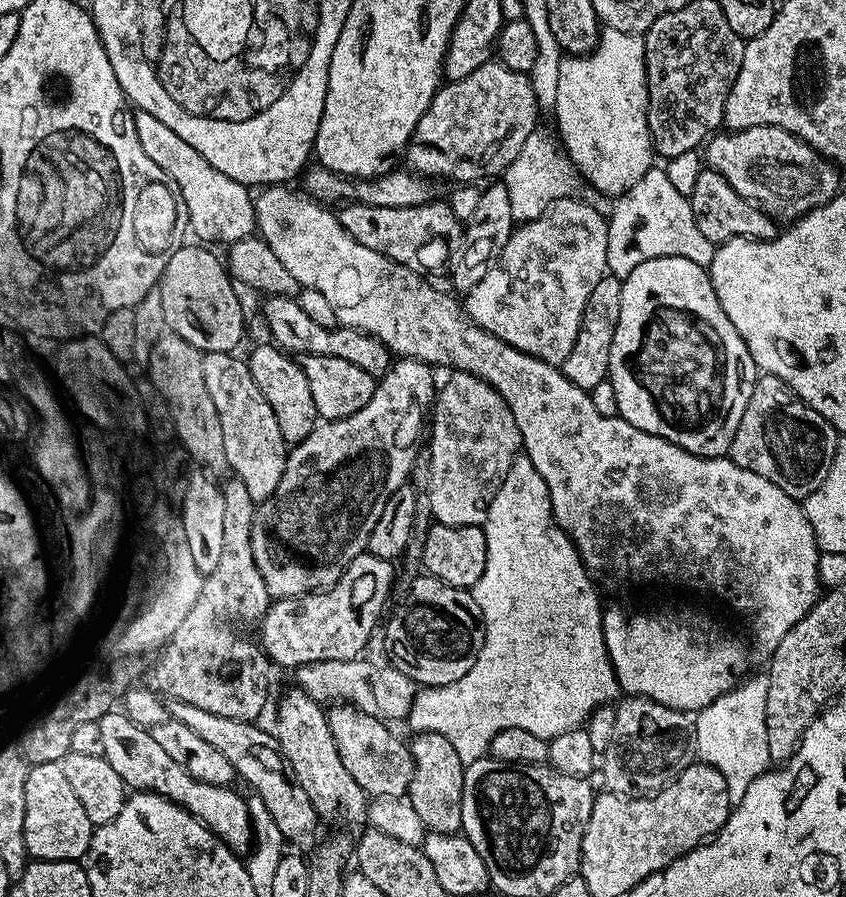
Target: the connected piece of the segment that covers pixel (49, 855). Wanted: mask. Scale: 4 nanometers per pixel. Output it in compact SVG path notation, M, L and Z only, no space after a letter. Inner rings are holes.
M37 764L28 773L26 782L26 850L33 861L45 860L48 863L62 863L64 861L80 862L87 857L88 847L92 841L94 826L90 818L86 818L86 810L82 802L74 795L63 767L55 764Z

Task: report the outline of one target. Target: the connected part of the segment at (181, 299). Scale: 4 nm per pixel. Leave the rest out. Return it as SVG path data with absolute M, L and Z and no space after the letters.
M185 246L171 253L160 277L158 291L162 294L168 328L203 353L235 353L244 336L246 317L236 297L233 277L211 247L197 247Z

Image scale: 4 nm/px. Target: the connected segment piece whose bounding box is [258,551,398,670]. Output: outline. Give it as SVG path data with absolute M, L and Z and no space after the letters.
M366 551L342 574L335 588L303 598L280 598L271 605L258 629L258 643L272 663L281 668L295 670L314 662L342 662L354 660L372 640L388 599L392 596L392 583L398 576L393 561L378 558Z

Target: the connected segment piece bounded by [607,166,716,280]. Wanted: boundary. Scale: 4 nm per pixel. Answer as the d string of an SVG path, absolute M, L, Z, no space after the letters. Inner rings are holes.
M653 166L648 168L643 178L631 187L613 203L615 204L608 218L607 230L607 266L608 272L621 280L628 277L635 267L651 258L658 257L684 257L704 267L711 267L716 246L710 242L694 219L691 199L674 184L667 172Z

